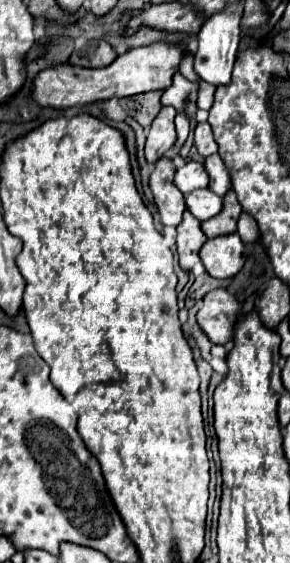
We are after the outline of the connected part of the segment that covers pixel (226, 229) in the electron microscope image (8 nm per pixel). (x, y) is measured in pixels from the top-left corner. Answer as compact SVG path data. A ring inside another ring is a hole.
M227 191L227 195L223 197L223 211L211 219L203 223L203 231L207 237L217 237L217 235L229 235L237 231L237 219L241 215L241 205L237 203L235 191Z

